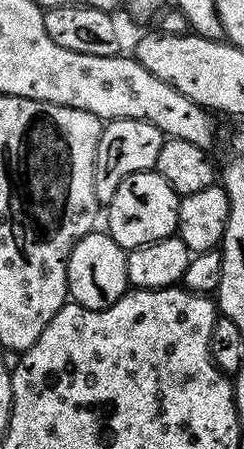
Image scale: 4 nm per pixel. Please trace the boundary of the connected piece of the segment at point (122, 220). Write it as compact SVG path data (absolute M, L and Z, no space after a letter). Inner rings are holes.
M155 171L130 175L122 179L122 183L118 183L114 199L106 203L108 209L106 232L114 239L114 243L118 243L125 251L171 237L177 232L180 198L174 187L170 187L170 183L166 183L166 179L162 179L162 175Z

